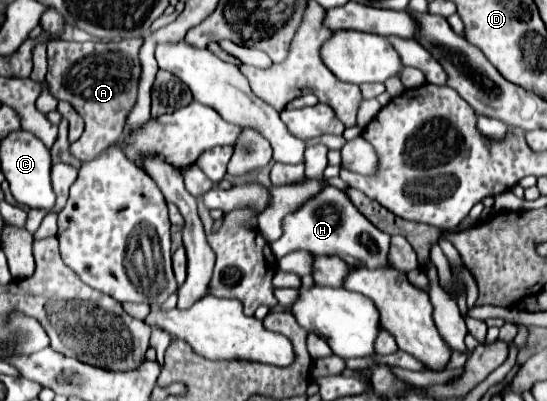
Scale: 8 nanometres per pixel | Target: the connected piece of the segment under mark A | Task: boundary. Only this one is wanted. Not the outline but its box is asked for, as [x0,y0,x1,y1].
[46,39,142,163]

